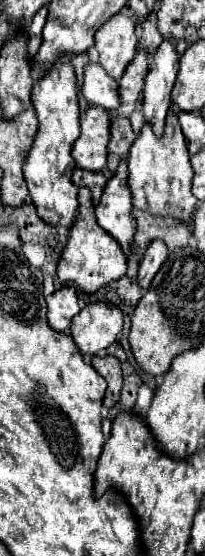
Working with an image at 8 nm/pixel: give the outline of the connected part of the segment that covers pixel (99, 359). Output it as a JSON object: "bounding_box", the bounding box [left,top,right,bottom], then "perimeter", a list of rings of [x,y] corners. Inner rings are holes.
{"bounding_box":[92,354,122,408],"perimeter":[[[96,354],[92,356],[92,366],[108,382],[106,396],[104,396],[104,408],[112,408],[120,400],[120,390],[122,390],[120,360],[110,354]]]}

